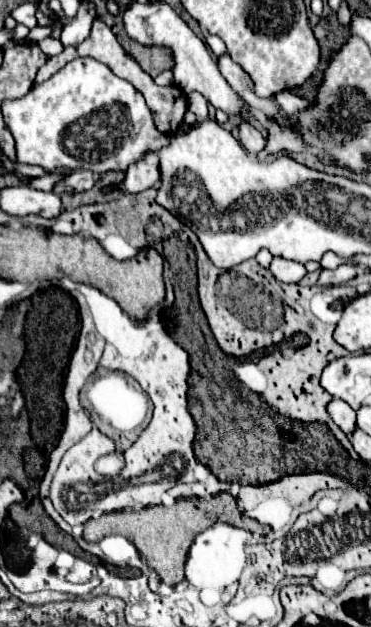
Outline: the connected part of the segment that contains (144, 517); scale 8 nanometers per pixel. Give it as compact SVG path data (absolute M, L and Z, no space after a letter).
M189 497L189 499L179 499L173 507L155 505L155 507L145 507L141 511L115 511L101 515L99 519L91 519L85 523L83 537L87 541L99 541L109 533L119 533L127 537L147 559L149 567L157 571L163 583L177 585L185 579L183 567L193 539L213 523L217 523L217 513L213 503L199 497Z

